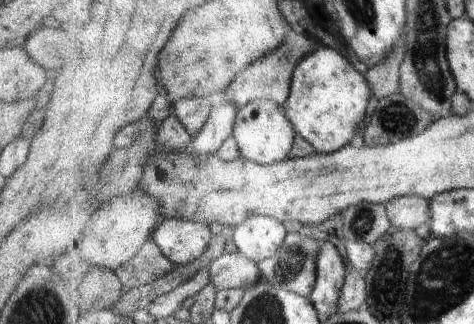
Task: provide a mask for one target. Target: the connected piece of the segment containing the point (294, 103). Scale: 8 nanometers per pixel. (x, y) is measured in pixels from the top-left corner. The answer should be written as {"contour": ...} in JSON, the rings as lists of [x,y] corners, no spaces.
{"contour":[[[328,46],[318,47],[298,64],[292,84],[292,96],[288,100],[287,114],[294,124],[297,132],[302,134],[306,140],[312,142],[318,153],[338,152],[341,148],[350,145],[350,142],[358,135],[365,134],[366,112],[370,98],[374,96],[374,88],[364,74],[356,70],[356,66],[350,63],[340,52]]]}

